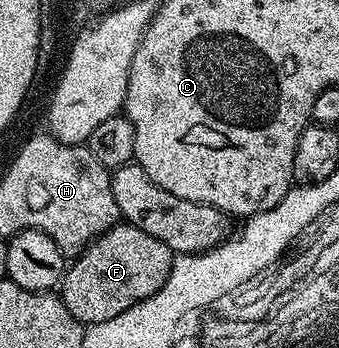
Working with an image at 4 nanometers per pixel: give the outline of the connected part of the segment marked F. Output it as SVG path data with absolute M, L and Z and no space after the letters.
M119 221L72 260L59 284L61 300L81 323L111 321L123 309L159 293L171 273L174 258L175 252L159 237Z

